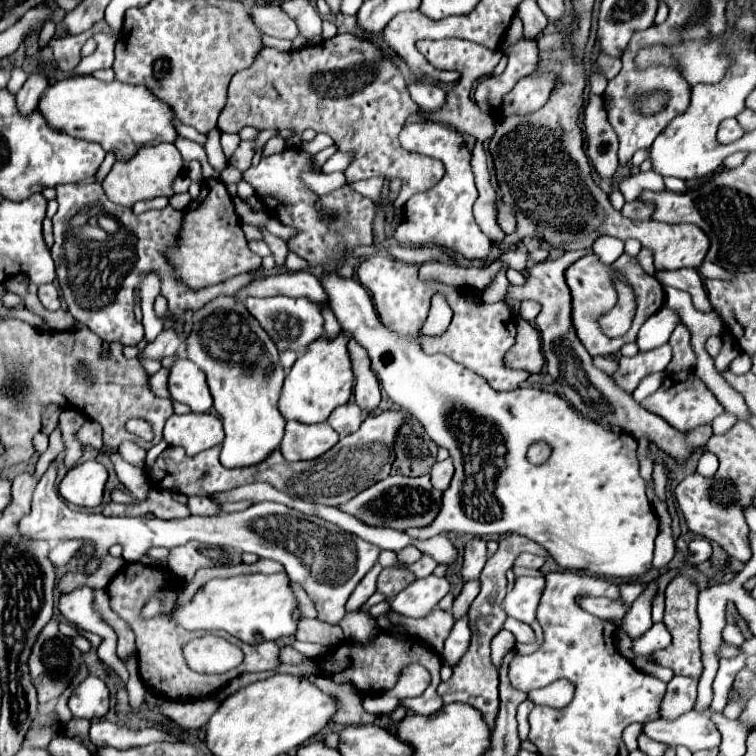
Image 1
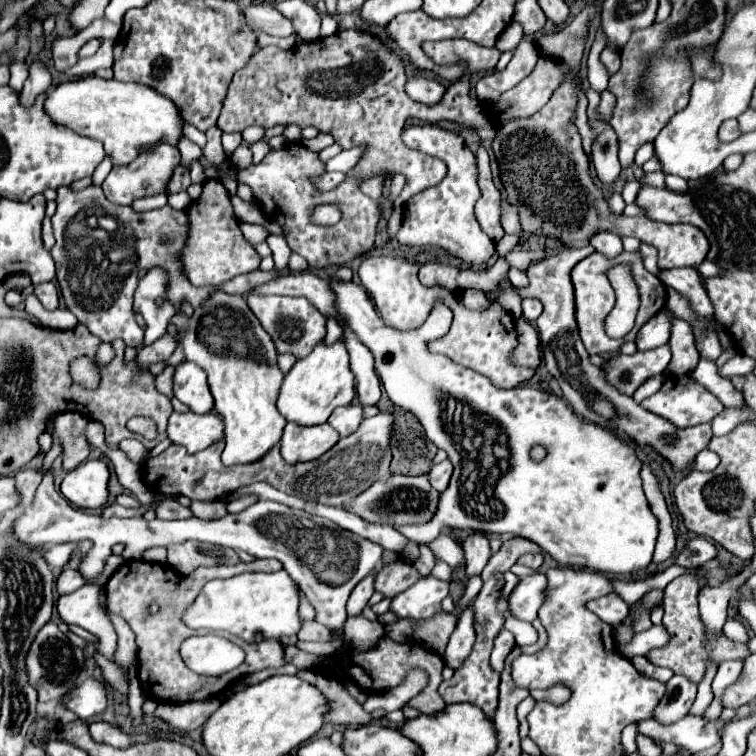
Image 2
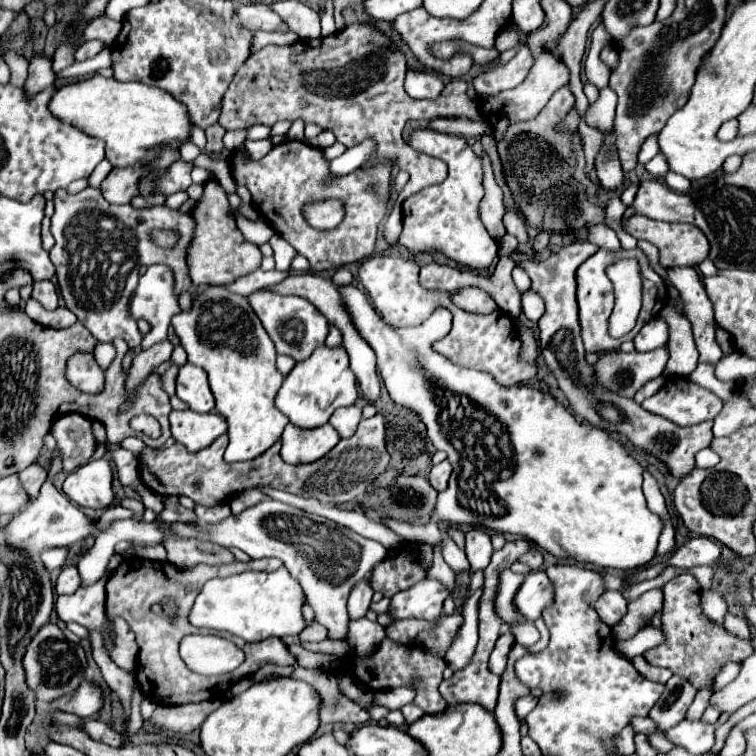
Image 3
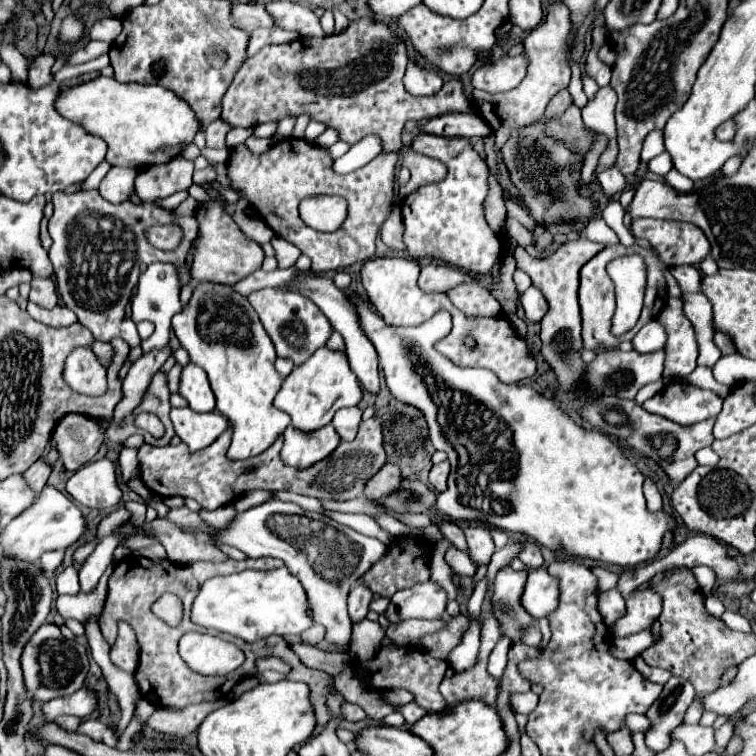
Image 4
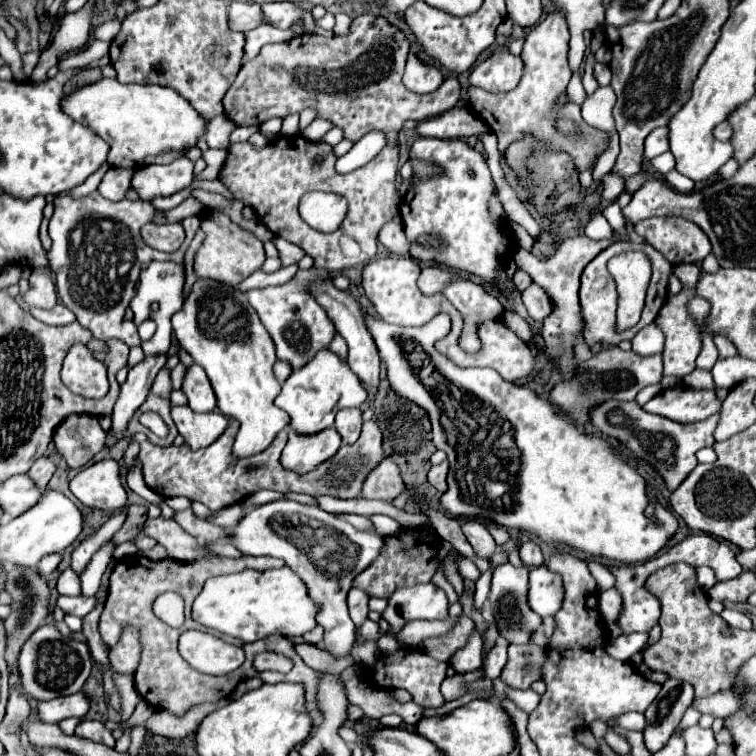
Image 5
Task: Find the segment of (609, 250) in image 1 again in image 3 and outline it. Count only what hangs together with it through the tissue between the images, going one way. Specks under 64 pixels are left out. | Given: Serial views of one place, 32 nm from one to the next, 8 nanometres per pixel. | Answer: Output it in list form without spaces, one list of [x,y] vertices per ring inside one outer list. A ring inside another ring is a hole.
[[[602,224],[588,226],[588,240],[600,248],[620,248],[620,240],[618,240],[616,232]]]

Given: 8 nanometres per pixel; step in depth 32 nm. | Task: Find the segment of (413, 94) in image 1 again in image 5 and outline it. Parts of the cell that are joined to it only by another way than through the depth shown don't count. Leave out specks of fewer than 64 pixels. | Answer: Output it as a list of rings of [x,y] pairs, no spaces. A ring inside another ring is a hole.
[[[414,52],[408,54],[406,70],[404,70],[404,86],[418,94],[434,92],[444,82],[440,68],[424,64]]]

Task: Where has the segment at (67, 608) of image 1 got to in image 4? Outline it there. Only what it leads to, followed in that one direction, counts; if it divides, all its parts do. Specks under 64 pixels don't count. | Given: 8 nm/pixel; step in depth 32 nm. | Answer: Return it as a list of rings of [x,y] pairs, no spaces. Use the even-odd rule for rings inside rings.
[[[109,566],[98,582],[98,588],[92,594],[76,594],[76,596],[58,596],[56,608],[62,614],[62,618],[76,618],[82,624],[92,616],[100,614],[105,604],[107,584],[114,568]]]

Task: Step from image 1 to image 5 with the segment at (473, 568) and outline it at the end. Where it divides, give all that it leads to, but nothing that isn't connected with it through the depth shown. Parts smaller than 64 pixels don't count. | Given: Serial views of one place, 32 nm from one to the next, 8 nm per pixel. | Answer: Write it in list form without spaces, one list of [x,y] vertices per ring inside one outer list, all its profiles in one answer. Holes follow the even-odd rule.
[[[466,518],[462,522],[462,532],[464,532],[464,536],[468,538],[468,542],[472,544],[474,552],[480,558],[488,558],[488,556],[492,556],[496,552],[496,542],[490,536],[484,520],[470,520],[470,518]]]

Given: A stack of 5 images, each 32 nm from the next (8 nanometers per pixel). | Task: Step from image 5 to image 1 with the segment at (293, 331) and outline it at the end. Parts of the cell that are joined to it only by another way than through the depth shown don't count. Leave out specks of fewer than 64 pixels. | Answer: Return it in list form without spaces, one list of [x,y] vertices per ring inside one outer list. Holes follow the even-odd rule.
[[[250,296],[250,298],[246,298],[246,304],[248,304],[248,310],[252,310],[252,316],[256,316],[256,320],[260,320],[260,326],[268,332],[268,336],[272,336],[272,340],[280,352],[294,350],[296,354],[302,356],[312,342],[316,342],[318,338],[324,336],[322,312],[308,298]]]

